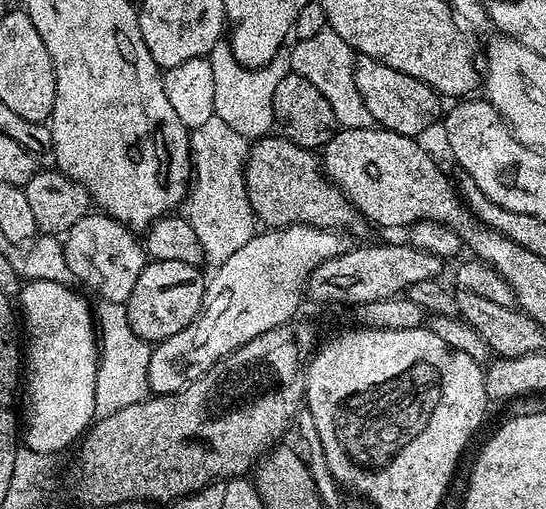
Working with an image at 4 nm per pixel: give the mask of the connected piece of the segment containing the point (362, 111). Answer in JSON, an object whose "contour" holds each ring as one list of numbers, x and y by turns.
{"contour":[[329,28,317,32,311,38,295,41,294,44,288,50,291,71,309,80,324,95,324,100,332,104,332,112,336,112,339,127,351,130,374,126,372,112,368,112,368,104,364,104,364,96,360,96,360,88,356,88,356,51]]}

